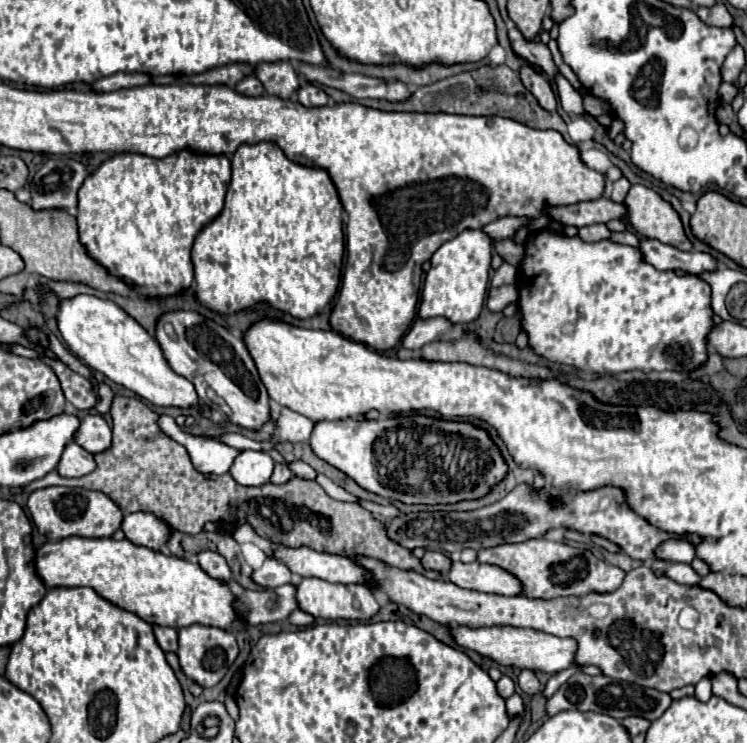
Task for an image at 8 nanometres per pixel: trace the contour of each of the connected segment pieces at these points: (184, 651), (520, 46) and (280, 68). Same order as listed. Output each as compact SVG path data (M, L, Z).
M198 624L180 628L178 644L180 644L178 658L180 658L180 666L182 666L184 674L204 688L216 686L224 678L228 668L234 664L234 660L238 658L238 652L240 652L232 632L222 630L222 628L212 628L212 626L198 626Z
M518 28L508 30L508 36L510 36L510 44L512 44L512 48L514 48L514 52L518 56L526 58L530 64L540 66L546 72L546 76L550 76L550 78L556 78L560 74L558 66L554 64L552 52L550 52L550 48L546 44L534 42L534 40L526 40Z
M272 62L272 64L260 64L256 66L258 80L264 84L268 94L274 94L278 98L294 98L294 94L300 88L300 78L292 64L288 62Z

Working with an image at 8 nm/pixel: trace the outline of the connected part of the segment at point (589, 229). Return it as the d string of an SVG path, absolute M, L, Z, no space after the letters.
M592 224L592 226L584 226L578 230L578 236L586 242L598 242L598 240L604 240L604 238L610 238L610 230L606 224Z

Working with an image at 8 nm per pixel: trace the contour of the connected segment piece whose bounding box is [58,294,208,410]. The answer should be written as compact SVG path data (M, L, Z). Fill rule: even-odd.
M80 294L72 300L62 300L58 304L58 328L70 350L84 364L102 372L112 382L132 390L140 398L156 406L174 406L184 410L208 408L196 396L194 384L170 368L156 338L150 336L116 302L86 294Z

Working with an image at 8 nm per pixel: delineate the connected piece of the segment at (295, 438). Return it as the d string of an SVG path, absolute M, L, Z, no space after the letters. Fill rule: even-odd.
M282 408L278 416L278 424L274 428L274 440L288 440L288 442L306 442L310 440L314 430L314 422L290 408Z

